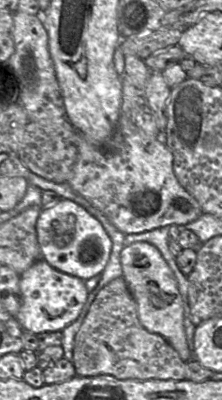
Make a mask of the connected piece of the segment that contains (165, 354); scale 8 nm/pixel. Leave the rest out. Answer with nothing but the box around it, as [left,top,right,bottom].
[72,278,186,380]

